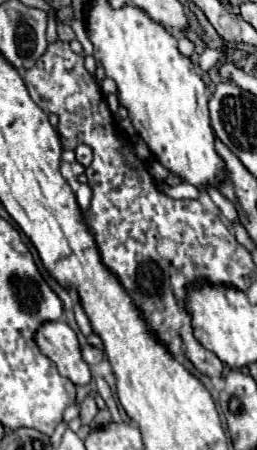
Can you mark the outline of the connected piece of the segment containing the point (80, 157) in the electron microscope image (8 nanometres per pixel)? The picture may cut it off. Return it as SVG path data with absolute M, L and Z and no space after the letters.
M81 144L81 146L77 146L75 148L75 154L77 154L77 162L81 164L81 166L89 166L91 164L91 160L93 160L93 152L91 152L91 148L89 146L85 146L85 144Z

